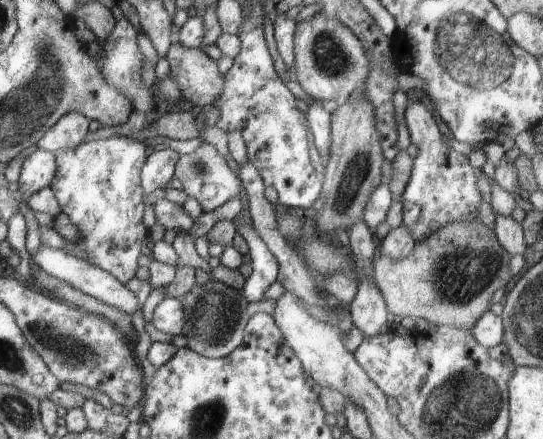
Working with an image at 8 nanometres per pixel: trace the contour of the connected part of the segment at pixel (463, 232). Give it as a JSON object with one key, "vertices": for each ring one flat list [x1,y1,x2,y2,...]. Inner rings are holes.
{"vertices":[[480,219,471,222,452,222,434,232,431,236,416,243,412,253,406,258,394,259,381,255,373,262,373,273,380,293,384,296,388,311,396,318,422,317,435,325,454,326,471,331,472,326,490,310,490,297,496,289,506,287,510,281,511,255,502,249,494,233,480,223]]}

